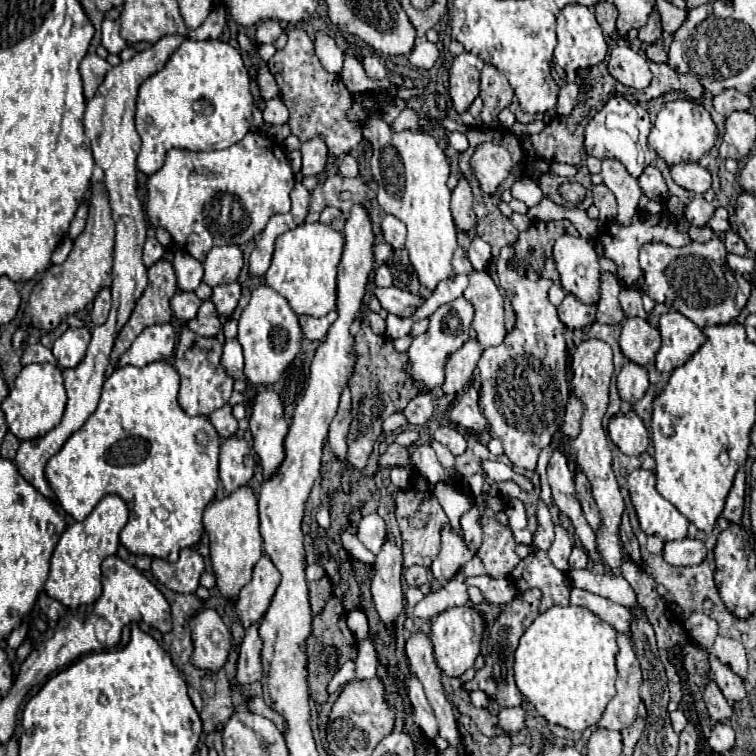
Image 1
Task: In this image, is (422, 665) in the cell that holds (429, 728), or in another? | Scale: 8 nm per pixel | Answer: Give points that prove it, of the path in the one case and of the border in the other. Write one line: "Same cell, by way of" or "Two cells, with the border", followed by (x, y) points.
Two cells, with the border (411, 674), (417, 675), (417, 678), (423, 685), (423, 690), (431, 708), (433, 708), (439, 725), (439, 735)

